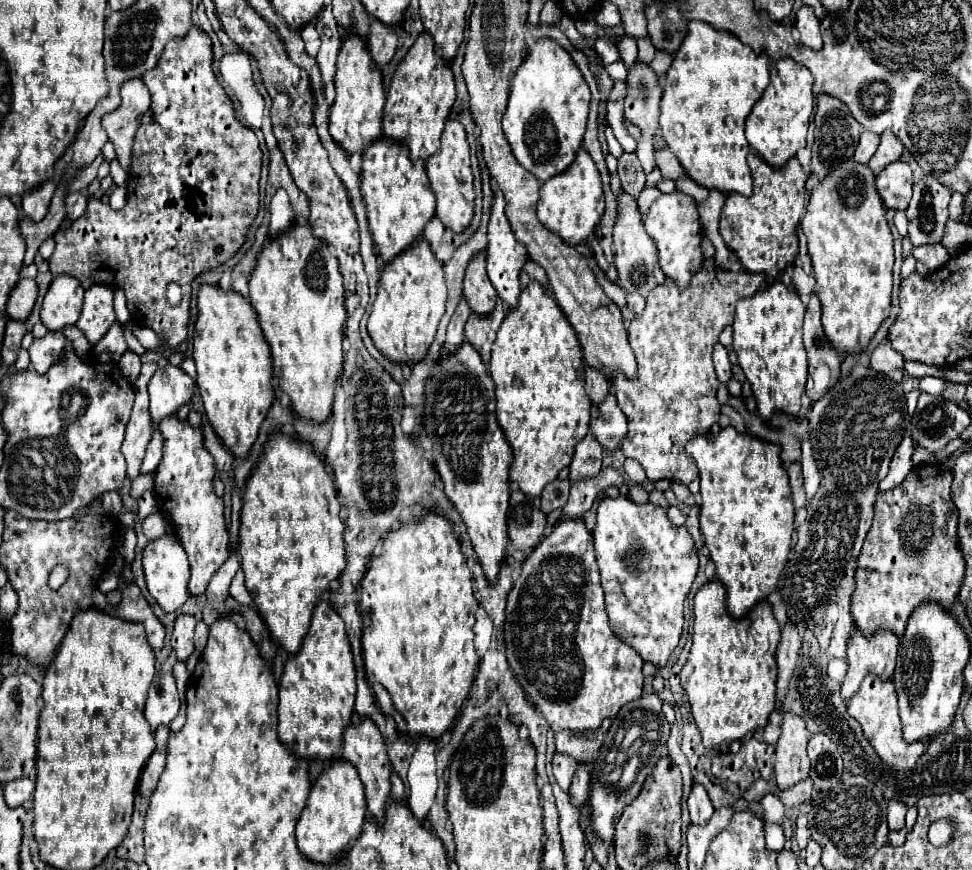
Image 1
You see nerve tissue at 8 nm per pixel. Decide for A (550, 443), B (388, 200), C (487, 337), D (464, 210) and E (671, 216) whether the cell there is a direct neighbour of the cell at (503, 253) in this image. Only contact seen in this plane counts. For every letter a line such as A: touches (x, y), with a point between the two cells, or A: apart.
A: touches (516, 301)
B: apart
C: touches (502, 303)
D: apart
E: apart

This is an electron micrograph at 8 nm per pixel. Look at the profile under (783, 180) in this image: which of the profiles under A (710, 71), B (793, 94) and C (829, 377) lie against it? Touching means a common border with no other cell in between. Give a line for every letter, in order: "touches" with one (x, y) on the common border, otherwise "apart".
A: touches (751, 179)
B: touches (769, 164)
C: apart

